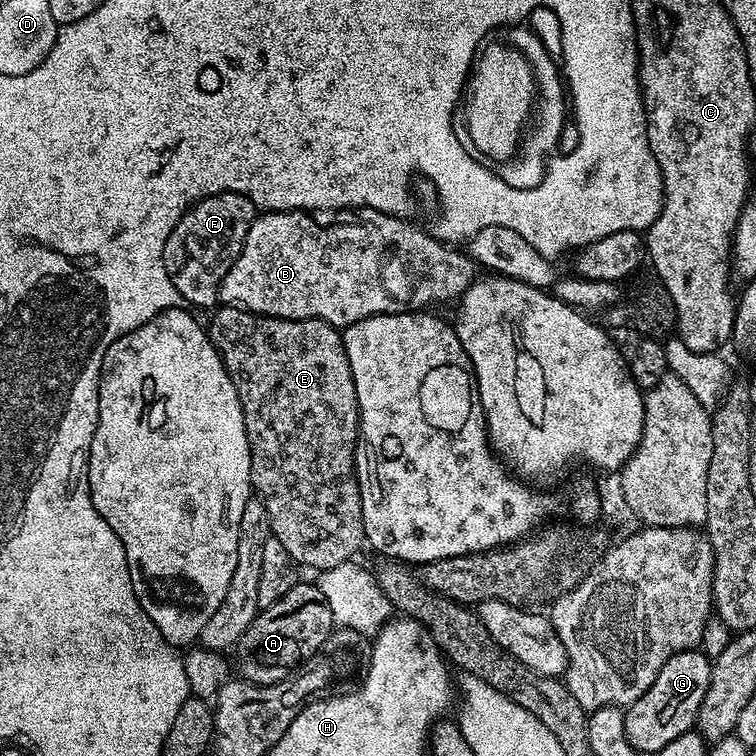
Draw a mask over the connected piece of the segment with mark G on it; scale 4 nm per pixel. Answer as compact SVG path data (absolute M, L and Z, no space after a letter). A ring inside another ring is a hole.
M689 650L674 654L658 670L658 678L633 704L627 705L624 713L626 738L637 753L655 754L666 746L666 742L674 742L674 738L683 732L693 731L696 715L702 706L702 698L706 698L706 690L710 686L712 660L704 657L700 650Z

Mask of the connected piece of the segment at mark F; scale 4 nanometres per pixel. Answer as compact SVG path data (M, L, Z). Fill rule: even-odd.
M237 192L206 196L184 213L184 217L174 226L170 238L166 238L164 265L166 274L170 274L170 282L174 282L185 305L207 310L217 307L222 282L238 258L246 242L246 234L250 234L250 226L256 221L257 215L254 202Z

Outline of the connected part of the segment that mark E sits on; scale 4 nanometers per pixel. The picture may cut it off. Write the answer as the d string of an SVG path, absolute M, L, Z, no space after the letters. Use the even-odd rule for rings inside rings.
M239 306L217 307L211 316L206 331L224 359L240 399L250 450L252 487L270 514L272 535L286 546L286 552L297 565L323 570L349 563L366 541L360 497L362 480L356 477L360 407L341 329L325 320L284 320L281 316L261 316Z

